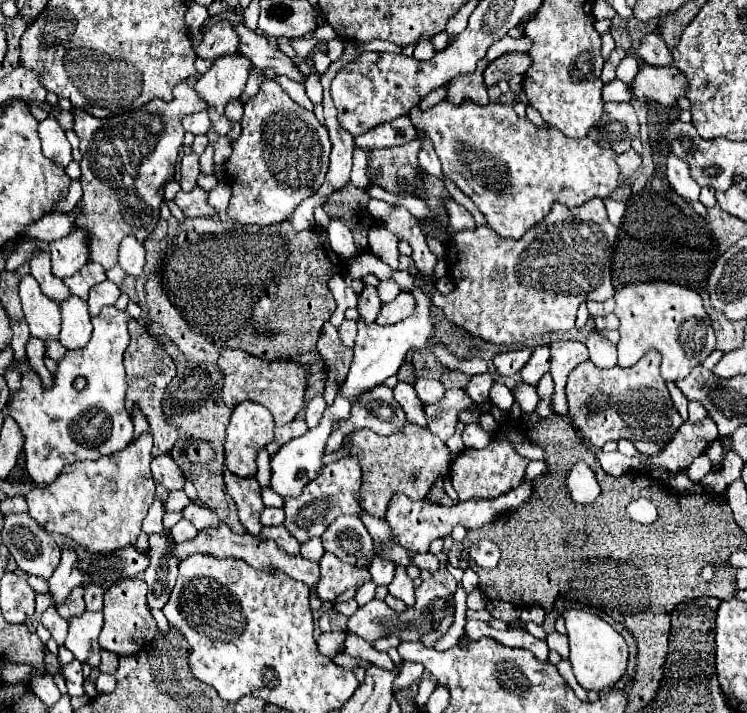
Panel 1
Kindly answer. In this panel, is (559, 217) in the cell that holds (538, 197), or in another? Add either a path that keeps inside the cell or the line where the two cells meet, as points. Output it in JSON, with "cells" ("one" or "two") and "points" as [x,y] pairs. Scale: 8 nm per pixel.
{"cells":"two","points":[[531,229],[544,220],[554,207],[554,204],[567,206],[569,209],[577,208],[584,204]]}

